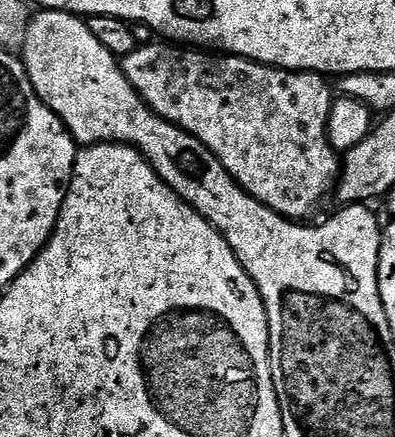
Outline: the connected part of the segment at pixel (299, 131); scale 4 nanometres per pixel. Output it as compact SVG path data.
M174 43L139 44L121 62L121 67L128 83L156 115L200 139L238 186L264 203L264 207L282 217L306 219L329 193L331 196L340 172L340 157L326 137L332 92L323 74L277 69L246 57L215 55Z

